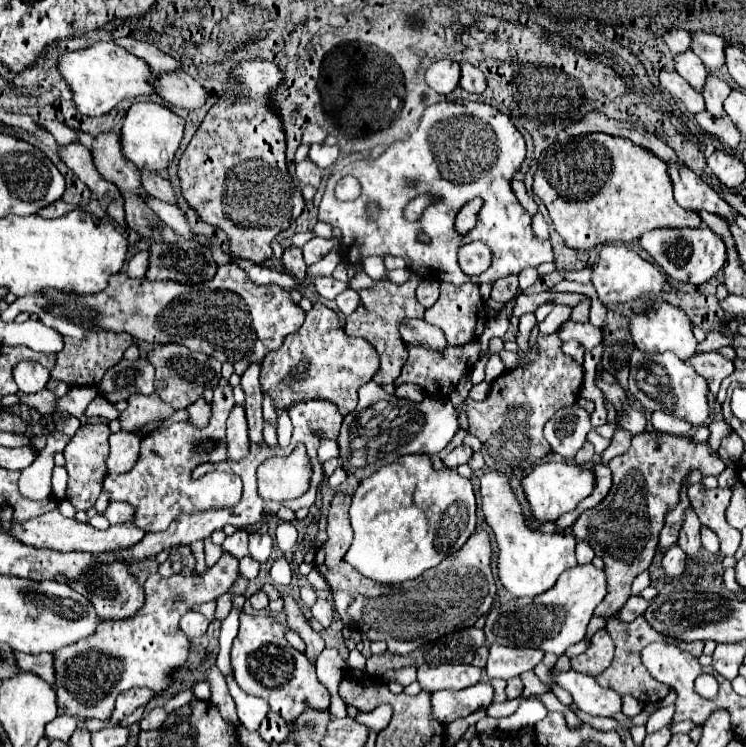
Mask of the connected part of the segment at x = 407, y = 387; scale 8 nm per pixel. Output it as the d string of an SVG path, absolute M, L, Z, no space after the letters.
M407 383L401 385L401 387L397 387L395 395L397 395L397 397L405 397L405 399L411 399L411 401L417 401L417 403L419 403L419 401L423 401L425 391L417 385Z

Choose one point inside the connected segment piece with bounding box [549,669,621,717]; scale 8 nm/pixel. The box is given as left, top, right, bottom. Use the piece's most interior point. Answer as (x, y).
(589, 697)

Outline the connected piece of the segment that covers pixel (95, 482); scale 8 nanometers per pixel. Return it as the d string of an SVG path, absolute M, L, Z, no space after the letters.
M87 423L81 425L79 431L73 435L73 439L65 445L63 455L65 455L65 469L69 473L69 481L67 481L67 489L65 489L65 499L75 507L75 511L87 511L95 505L101 487L103 487L103 479L107 475L107 457L109 457L109 435L111 429L105 423Z

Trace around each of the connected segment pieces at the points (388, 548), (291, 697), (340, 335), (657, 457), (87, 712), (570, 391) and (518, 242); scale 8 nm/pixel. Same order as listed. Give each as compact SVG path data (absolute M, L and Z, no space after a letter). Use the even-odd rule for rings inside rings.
M403 455L395 463L379 467L355 489L351 503L351 527L355 535L345 559L361 575L377 583L393 585L415 579L465 545L465 541L475 531L475 509L477 507L471 481L461 477L457 469L435 469L429 455Z
M245 611L239 613L239 623L239 635L231 647L231 665L233 677L245 693L265 699L271 705L271 711L279 713L287 723L293 723L297 715L305 711L305 703L311 709L329 707L329 691L317 679L315 665L303 653L289 647L285 625L275 617L249 615Z
M315 303L301 329L287 335L285 343L277 351L265 355L261 367L261 389L271 395L275 407L287 409L299 401L327 399L335 403L343 415L347 415L357 407L357 389L371 381L377 367L379 355L369 341L345 335L337 313Z
M643 431L641 435L633 437L633 443L625 455L613 457L609 461L609 469L613 473L611 493L599 507L581 513L573 525L573 535L577 541L589 541L595 555L605 563L609 593L597 605L597 617L615 615L629 599L631 581L635 575L651 565L651 559L657 551L659 531L665 523L665 513L679 501L681 479L693 469L701 471L705 477L719 475L725 469L725 463L715 451L709 451L707 441L697 443L689 435Z
M225 553L205 575L171 575L167 579L159 573L149 575L145 581L145 605L137 615L121 621L101 619L93 637L53 653L59 715L107 721L119 693L131 687L149 687L155 693L165 691L175 671L185 667L189 657L189 639L181 633L179 619L193 605L227 593L239 577L237 567L239 561ZM173 595L185 595L185 601L173 603Z
M557 333L537 335L535 345L539 351L537 359L523 369L513 369L497 377L491 383L485 401L471 401L461 397L457 391L453 391L449 397L457 409L467 413L469 433L481 439L481 453L485 457L487 469L505 475L511 475L513 469L529 469L551 453L551 447L543 436L543 426L559 408L575 402L583 383L583 367L561 351L563 341ZM525 437L529 439L529 455Z
M473 101L435 103L427 107L419 127L405 141L395 141L389 145L389 151L377 159L349 163L331 175L319 205L319 221L341 229L341 253L351 265L359 265L369 255L399 255L405 259L409 271L421 275L421 279L449 281L455 285L493 283L499 277L553 261L549 239L539 241L535 237L531 215L517 203L511 191L511 177L519 171L523 159L523 137L509 117L495 107ZM343 175L355 175L359 179L363 187L359 199L339 201L335 197L335 185ZM417 195L429 195L431 203L425 207L421 219L407 221L403 209ZM475 197L483 199L483 209L477 213L475 229L461 235L455 231L455 217L459 209ZM369 203L379 205L377 219L369 217ZM417 229L425 231L431 241L415 241ZM471 241L485 241L493 251L491 267L477 277L465 275L457 263L457 251Z

